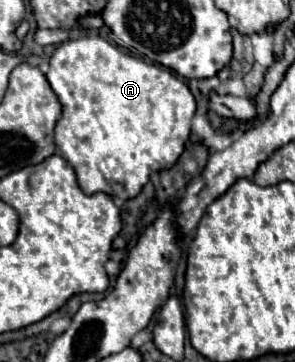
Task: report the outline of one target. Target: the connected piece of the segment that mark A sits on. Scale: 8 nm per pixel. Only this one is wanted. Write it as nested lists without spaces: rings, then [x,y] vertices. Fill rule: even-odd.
[[[85,35],[85,37],[79,37],[79,39],[71,39],[71,41],[65,41],[61,43],[53,55],[51,55],[51,61],[49,61],[49,73],[47,73],[47,81],[51,83],[53,91],[57,93],[59,97],[59,103],[63,105],[63,115],[61,119],[57,121],[55,125],[55,143],[57,147],[61,149],[61,157],[65,157],[65,161],[69,161],[69,165],[73,165],[75,173],[77,173],[77,181],[81,185],[81,189],[87,193],[87,195],[93,195],[93,193],[107,193],[113,197],[113,185],[115,183],[123,183],[125,185],[125,193],[129,199],[137,197],[139,191],[145,187],[145,183],[151,179],[153,173],[157,171],[165,171],[165,169],[171,169],[179,155],[185,151],[185,145],[189,141],[189,133],[191,133],[191,121],[193,121],[193,115],[197,111],[197,105],[195,105],[195,97],[193,93],[189,91],[187,83],[180,77],[177,77],[169,69],[161,69],[159,65],[146,62],[140,57],[130,55],[125,50],[119,48],[115,44],[107,43],[103,37],[99,35]]]

